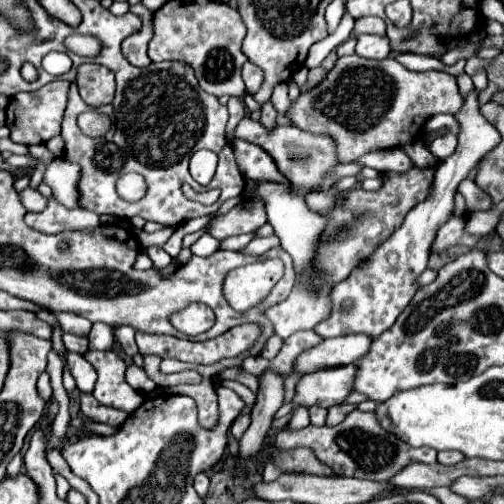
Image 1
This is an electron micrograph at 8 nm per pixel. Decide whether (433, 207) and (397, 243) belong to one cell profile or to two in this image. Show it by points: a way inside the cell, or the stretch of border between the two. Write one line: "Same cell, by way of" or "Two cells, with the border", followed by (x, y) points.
Same cell, by way of (411, 222)

